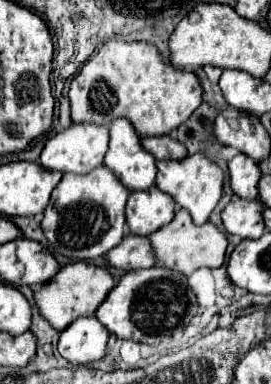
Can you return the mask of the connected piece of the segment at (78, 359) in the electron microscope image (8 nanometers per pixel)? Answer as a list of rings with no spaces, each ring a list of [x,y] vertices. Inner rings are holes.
[[[84,315],[72,321],[62,331],[58,351],[74,365],[90,365],[94,361],[104,359],[108,337],[108,329],[102,327],[102,323],[94,315]]]

